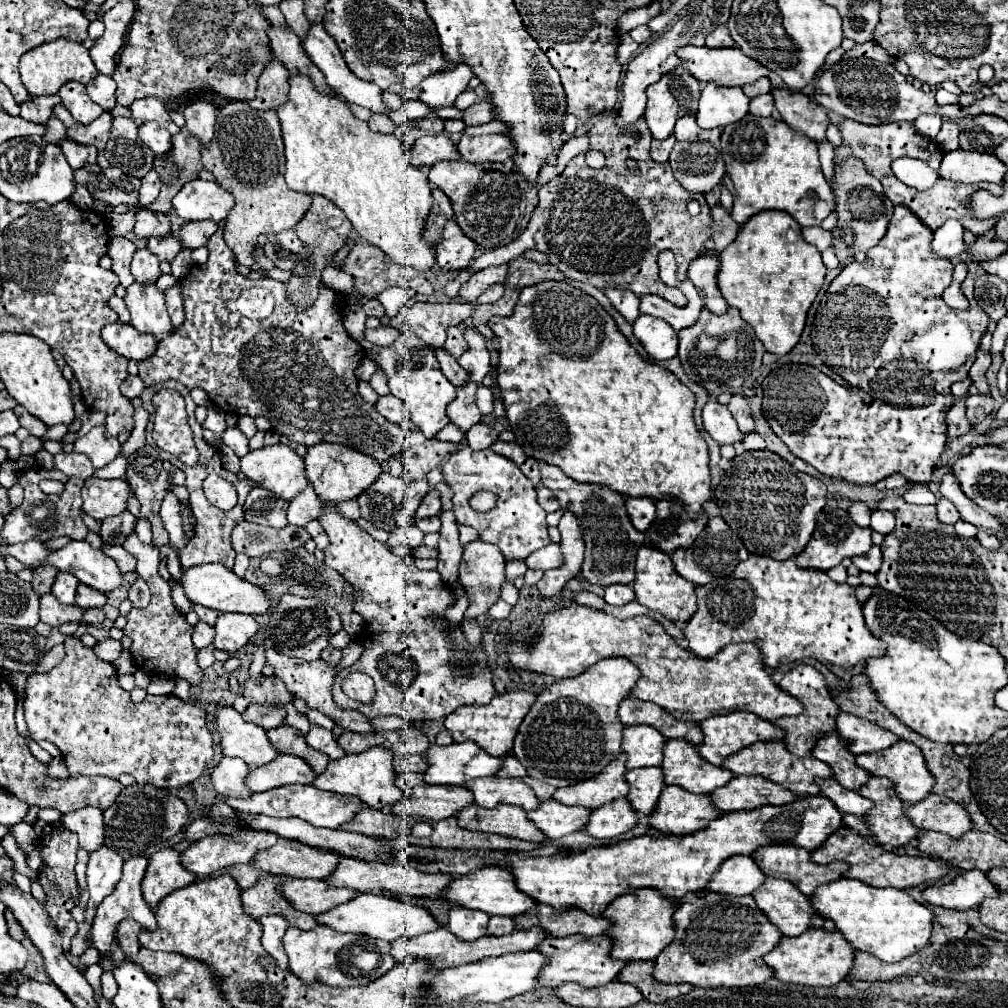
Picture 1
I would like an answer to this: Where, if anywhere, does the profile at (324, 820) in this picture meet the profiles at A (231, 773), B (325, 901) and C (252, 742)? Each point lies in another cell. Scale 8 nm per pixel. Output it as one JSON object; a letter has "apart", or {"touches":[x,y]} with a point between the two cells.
{"A":{"touches":[237,797]},"B":"apart","C":"apart"}

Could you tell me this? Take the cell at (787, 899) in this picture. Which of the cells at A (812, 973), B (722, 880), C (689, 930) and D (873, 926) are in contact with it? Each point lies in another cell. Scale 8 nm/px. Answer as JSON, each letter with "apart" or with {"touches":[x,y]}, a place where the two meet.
{"A":{"touches":[797,935]},"B":{"touches":[759,887]},"C":{"touches":[766,915]},"D":{"touches":[812,905]}}

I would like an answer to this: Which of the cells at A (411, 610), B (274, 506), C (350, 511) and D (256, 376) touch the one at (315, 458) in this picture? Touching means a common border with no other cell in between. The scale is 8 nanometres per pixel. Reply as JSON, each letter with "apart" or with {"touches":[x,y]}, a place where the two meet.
{"A":{"touches":[330,502]},"B":"apart","C":{"touches":[346,500]},"D":{"touches":[349,446]}}

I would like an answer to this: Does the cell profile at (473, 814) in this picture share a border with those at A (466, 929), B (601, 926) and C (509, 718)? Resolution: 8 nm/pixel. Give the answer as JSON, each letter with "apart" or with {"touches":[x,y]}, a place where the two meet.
{"A":"apart","B":"apart","C":"apart"}

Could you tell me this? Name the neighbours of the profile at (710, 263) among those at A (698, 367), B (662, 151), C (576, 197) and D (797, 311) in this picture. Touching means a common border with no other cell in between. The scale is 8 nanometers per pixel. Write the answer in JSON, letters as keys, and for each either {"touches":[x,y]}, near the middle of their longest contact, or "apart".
{"A":{"touches":[714,312]},"B":"apart","C":{"touches":[691,261]},"D":{"touches":[716,282]}}

